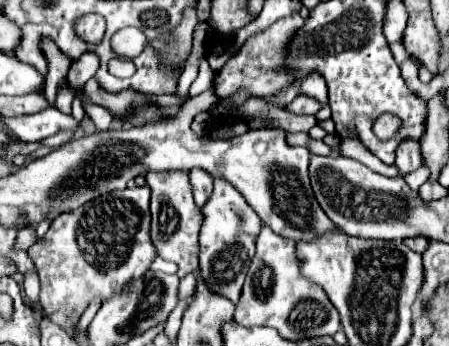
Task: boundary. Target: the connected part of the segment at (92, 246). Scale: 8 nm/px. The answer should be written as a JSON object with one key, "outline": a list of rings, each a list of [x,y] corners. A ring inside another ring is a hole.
{"outline":[[[130,186],[120,192],[104,194],[94,202],[88,202],[72,212],[58,216],[46,236],[28,248],[28,256],[38,266],[40,274],[40,302],[44,314],[50,322],[56,322],[60,328],[72,328],[92,300],[108,300],[110,296],[120,294],[130,282],[142,278],[150,268],[152,258],[156,258],[156,250],[150,242],[150,190],[148,186]]]}

